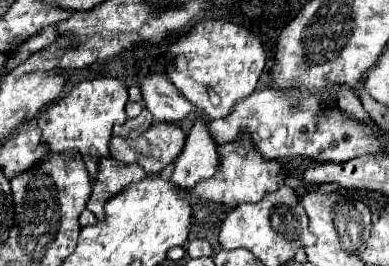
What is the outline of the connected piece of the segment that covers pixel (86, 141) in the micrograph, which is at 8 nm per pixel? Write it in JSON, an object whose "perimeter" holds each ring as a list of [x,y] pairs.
{"perimeter":[[[105,75],[105,77],[95,77],[95,79],[91,79],[91,81],[79,81],[79,83],[73,85],[73,89],[71,89],[65,97],[61,97],[61,99],[55,101],[55,103],[49,103],[49,105],[41,111],[41,115],[39,115],[39,129],[43,131],[43,143],[47,143],[47,145],[49,145],[53,151],[57,151],[57,153],[79,151],[79,153],[83,155],[83,161],[85,161],[85,165],[87,165],[87,169],[89,169],[89,175],[91,175],[91,179],[93,179],[93,175],[97,173],[97,159],[99,159],[101,155],[109,155],[109,139],[111,139],[111,135],[113,135],[113,125],[115,125],[115,123],[125,123],[125,119],[127,119],[127,115],[125,115],[125,103],[127,103],[127,85],[125,85],[125,79],[123,79],[123,77]]]}

